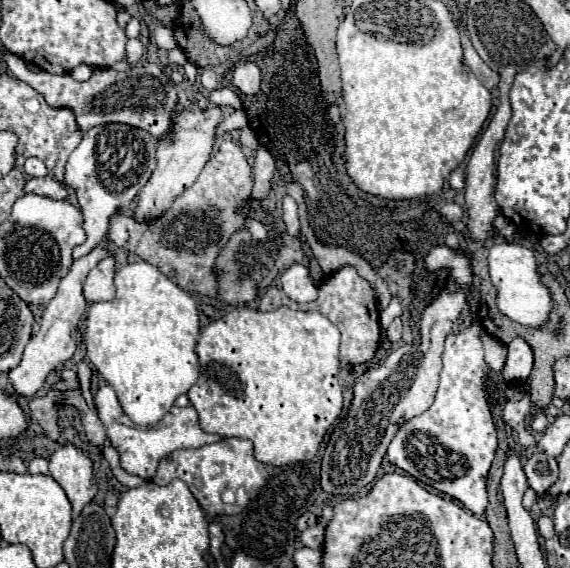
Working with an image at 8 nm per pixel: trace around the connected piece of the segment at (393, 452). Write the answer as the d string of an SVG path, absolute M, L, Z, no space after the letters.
M472 323L470 327L462 329L456 335L448 335L446 337L446 347L444 347L444 355L442 355L442 373L440 373L440 387L436 391L436 399L434 405L410 419L408 423L404 423L398 433L394 435L390 447L388 447L388 461L396 467L400 467L402 471L410 473L414 479L438 489L440 493L446 493L454 499L458 499L468 511L472 511L474 515L482 517L484 509L488 505L488 495L486 495L486 477L488 477L488 469L492 465L494 459L494 451L496 451L496 427L484 397L484 375L488 371L488 365L484 361L482 355L482 327L478 323Z

